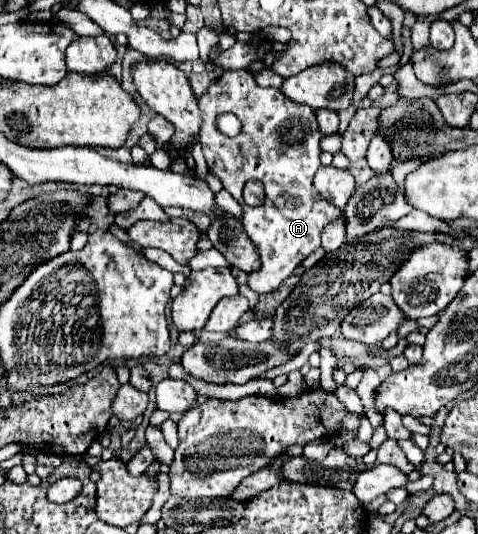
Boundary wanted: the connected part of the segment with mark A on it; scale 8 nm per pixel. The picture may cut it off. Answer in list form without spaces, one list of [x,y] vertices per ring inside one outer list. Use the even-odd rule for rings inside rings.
[[[237,69],[237,71],[225,71],[201,97],[199,97],[199,111],[203,117],[203,125],[201,125],[201,145],[203,145],[203,153],[209,165],[209,171],[213,175],[217,175],[223,183],[223,187],[235,197],[235,201],[243,207],[243,227],[245,233],[249,235],[249,239],[255,243],[257,253],[261,257],[261,267],[257,271],[251,271],[247,275],[247,285],[257,291],[257,293],[269,293],[275,291],[275,287],[279,287],[293,271],[297,265],[301,265],[301,261],[305,257],[309,257],[315,249],[321,247],[321,233],[323,229],[341,215],[341,209],[335,207],[333,203],[329,203],[327,199],[323,199],[323,195],[319,195],[319,191],[315,191],[313,187],[313,177],[317,173],[317,169],[321,167],[319,155],[321,155],[321,131],[317,127],[317,119],[315,119],[315,111],[307,105],[301,103],[291,103],[291,99],[287,99],[279,89],[263,89],[255,83],[253,75],[247,69]],[[219,113],[235,113],[239,117],[239,121],[243,123],[243,129],[237,137],[229,139],[225,135],[221,135],[215,127],[215,115]],[[249,179],[257,179],[263,183],[265,189],[265,201],[259,207],[249,207],[243,197],[243,185]]]

